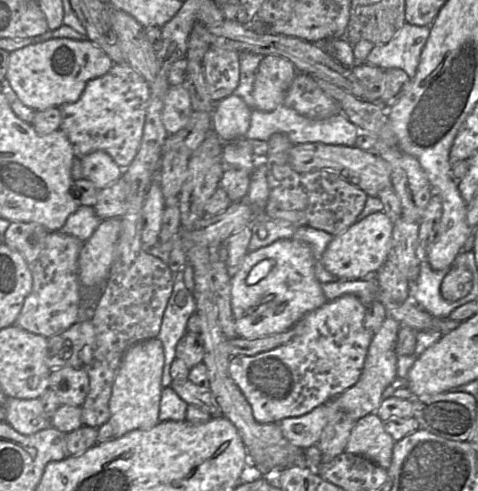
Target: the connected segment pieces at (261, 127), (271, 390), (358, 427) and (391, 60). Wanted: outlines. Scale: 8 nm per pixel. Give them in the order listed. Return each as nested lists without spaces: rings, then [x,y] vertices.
[[[284,104],[279,105],[273,112],[263,112],[258,109],[252,109],[250,127],[244,138],[247,140],[268,142],[274,133],[285,134],[294,145],[303,143],[324,143],[354,147],[358,128],[340,112],[325,118],[309,118],[299,114],[294,109]]]
[[[341,296],[327,301],[297,321],[291,328],[293,337],[289,342],[253,356],[231,357],[228,372],[251,406],[257,422],[279,423],[284,418],[304,415],[351,388],[358,381],[374,336],[364,325],[366,310],[366,305],[358,297]]]
[[[371,413],[356,421],[344,451],[364,456],[388,469],[394,444],[395,441],[384,429],[383,421]]]
[[[406,22],[388,42],[374,45],[363,63],[383,70],[402,69],[413,79],[429,32],[429,26],[417,26]]]

